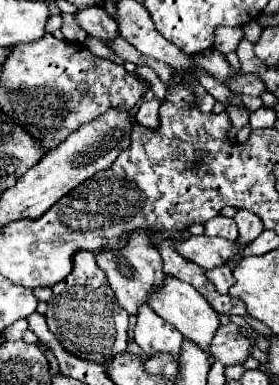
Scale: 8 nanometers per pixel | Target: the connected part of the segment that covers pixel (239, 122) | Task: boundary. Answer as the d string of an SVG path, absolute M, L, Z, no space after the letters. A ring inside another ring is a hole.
M230 105L226 111L232 122L232 127L228 132L228 138L235 141L238 131L249 123L249 112L236 105Z

